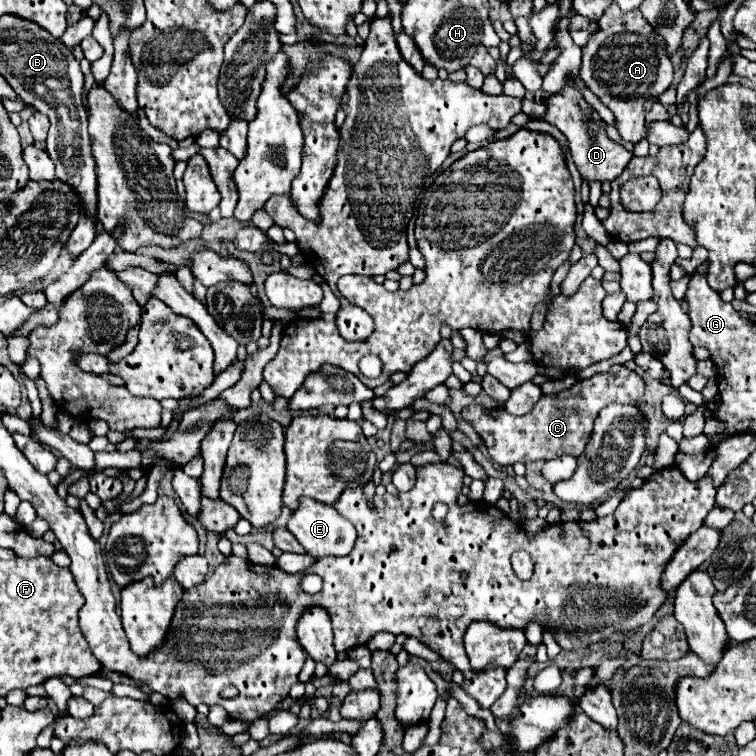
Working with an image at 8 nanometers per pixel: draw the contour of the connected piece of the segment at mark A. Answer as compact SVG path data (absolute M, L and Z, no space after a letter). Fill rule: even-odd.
M612 3L598 19L598 31L594 31L588 43L582 47L582 79L592 93L614 113L614 127L622 139L638 143L644 133L644 115L648 111L646 101L658 97L646 97L646 91L666 91L672 83L674 67L668 57L666 41L652 29L640 9L620 11Z

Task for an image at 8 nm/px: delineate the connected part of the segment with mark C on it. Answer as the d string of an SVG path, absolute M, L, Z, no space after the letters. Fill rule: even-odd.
M612 365L608 373L596 373L590 379L582 379L558 395L542 395L534 409L522 417L514 417L504 409L500 409L498 415L490 415L484 413L478 405L464 407L462 417L468 419L478 431L478 435L486 441L486 449L494 463L514 465L516 461L520 463L536 459L546 461L564 453L578 457L590 439L592 425L600 409L604 409L610 403L634 405L640 409L642 397L644 379L638 373L626 369L624 365Z

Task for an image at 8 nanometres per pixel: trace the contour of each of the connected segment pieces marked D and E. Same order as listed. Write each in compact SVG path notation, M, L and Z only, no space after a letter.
M572 87L562 89L560 93L556 93L556 95L552 95L548 99L548 111L544 113L542 119L552 123L554 127L558 127L568 137L572 161L576 163L576 167L582 173L582 177L586 177L588 181L594 181L594 179L612 181L612 179L616 179L624 171L624 167L632 159L630 151L626 151L622 145L616 145L606 135L604 123L600 119L600 115Z
M308 497L300 499L300 507L292 511L286 527L316 559L324 555L348 555L356 543L356 529L348 519L340 517L332 505L320 505L318 501L312 501Z

